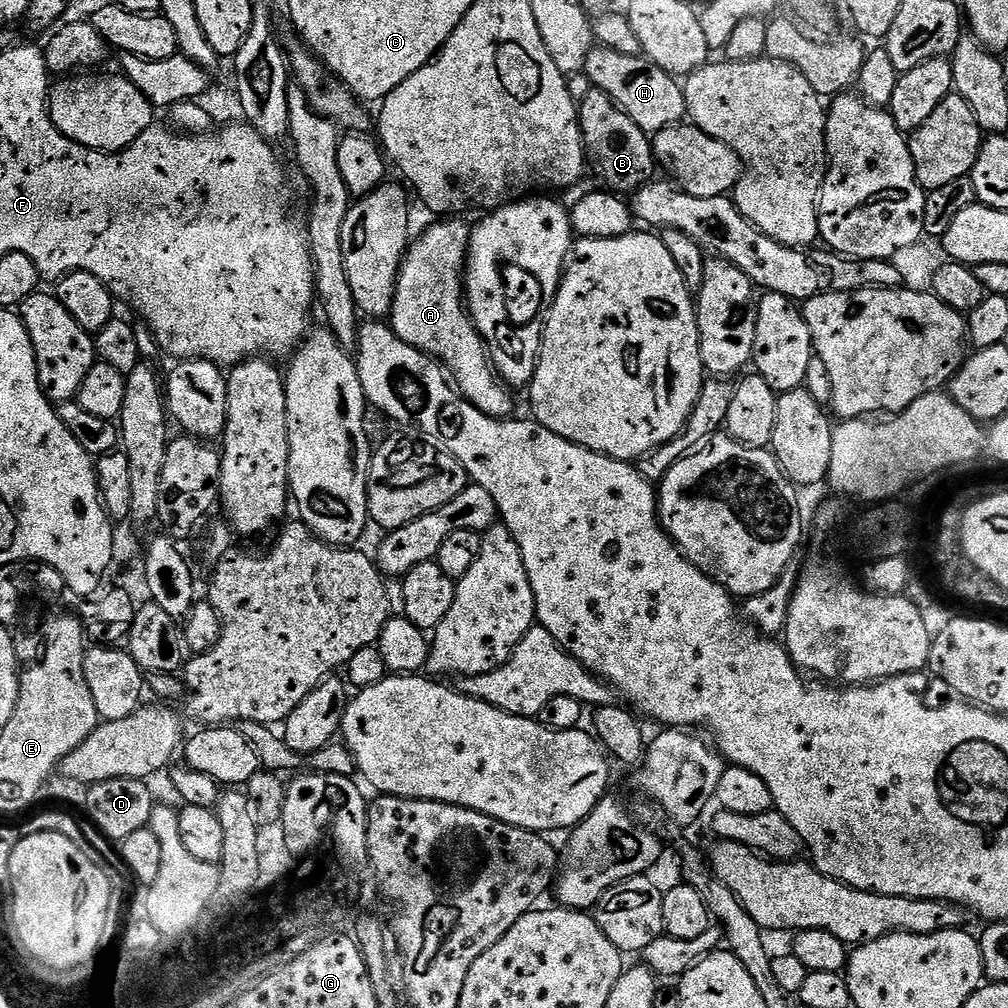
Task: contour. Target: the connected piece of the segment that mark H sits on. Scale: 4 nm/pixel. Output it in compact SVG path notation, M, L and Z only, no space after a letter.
M596 46L586 58L584 72L592 87L606 93L643 132L655 134L685 119L688 107L681 81L643 55L627 56Z

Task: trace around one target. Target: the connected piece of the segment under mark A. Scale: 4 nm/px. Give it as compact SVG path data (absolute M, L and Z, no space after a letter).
M444 218L439 222L440 224L432 224L420 237L411 241L410 247L404 253L404 262L400 265L400 276L396 280L396 297L392 303L392 314L390 317L390 327L392 331L398 334L398 338L402 338L402 342L406 342L410 346L414 346L420 352L424 352L430 357L435 358L447 371L450 373L451 379L454 381L455 387L458 389L461 396L465 400L470 401L475 408L482 410L488 416L499 416L501 418L508 418L513 415L512 412L516 408L516 400L511 396L509 385L505 384L496 374L496 369L492 366L492 357L488 352L482 352L482 346L485 344L484 339L480 337L480 331L472 327L472 317L468 314L466 307L466 297L464 294L464 273L466 271L466 261L468 258L468 237L470 235L469 225L464 225L460 218Z

